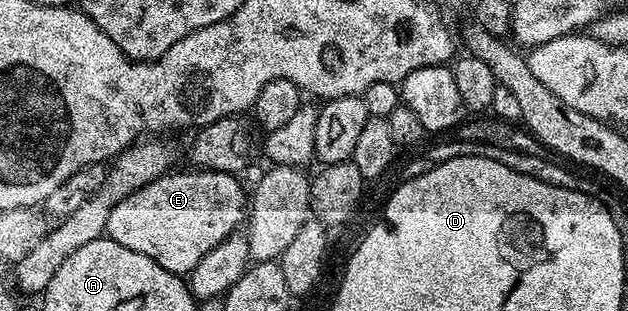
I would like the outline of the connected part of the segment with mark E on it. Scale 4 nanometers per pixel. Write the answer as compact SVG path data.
M173 170L171 173L150 181L142 189L138 189L126 201L118 201L110 213L110 221L106 221L107 238L118 241L118 245L126 245L126 249L134 249L134 253L142 253L150 257L150 261L158 261L162 269L184 277L210 253L226 237L237 230L246 219L246 187L239 183L235 174L227 171L188 171Z

